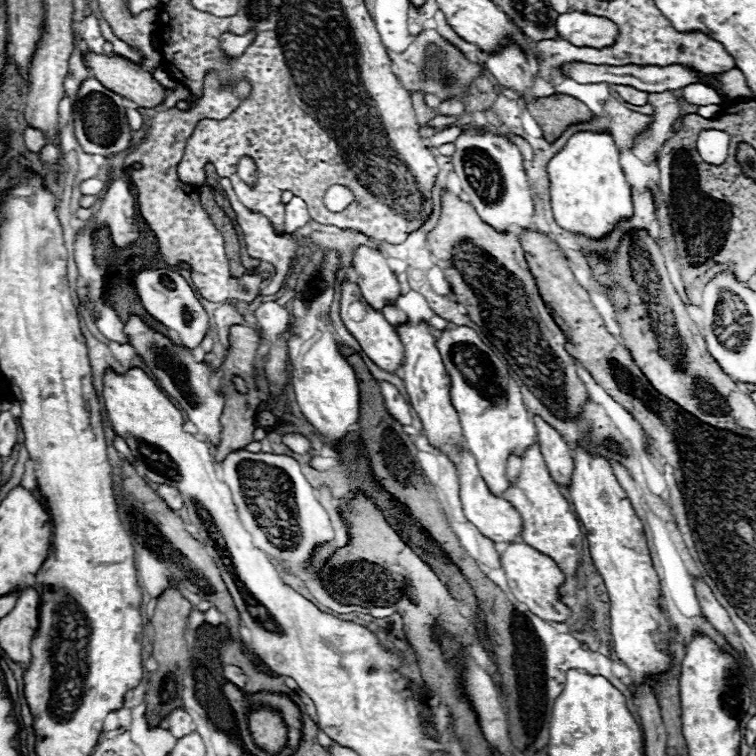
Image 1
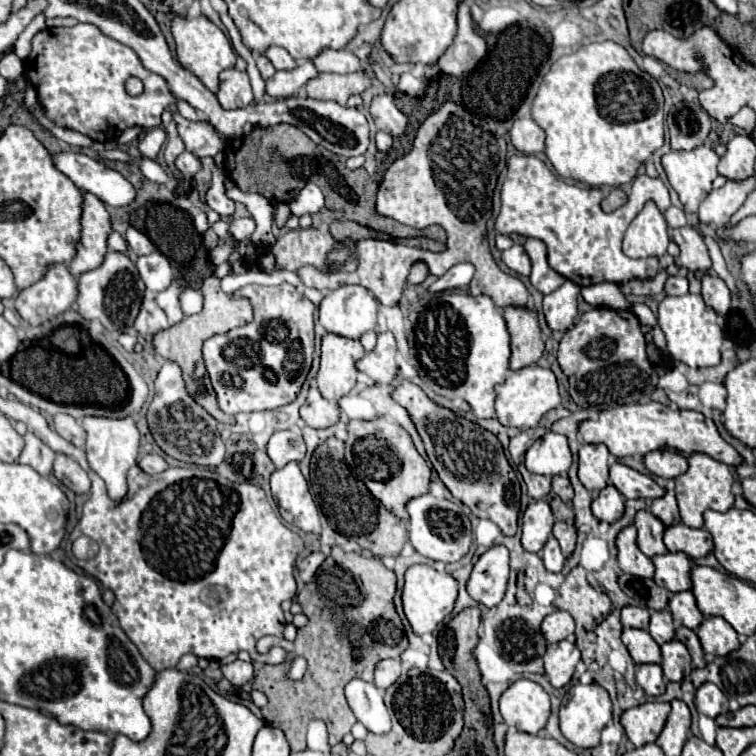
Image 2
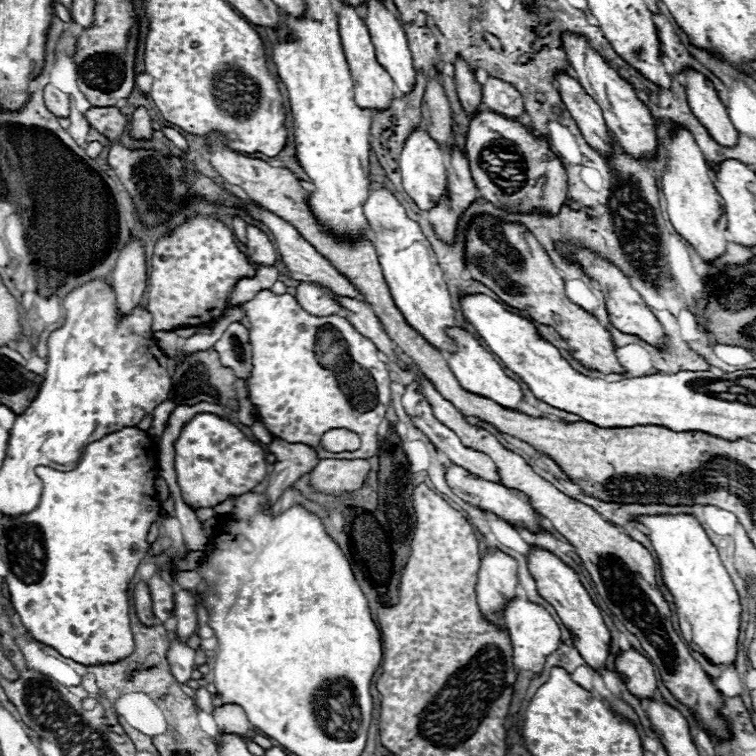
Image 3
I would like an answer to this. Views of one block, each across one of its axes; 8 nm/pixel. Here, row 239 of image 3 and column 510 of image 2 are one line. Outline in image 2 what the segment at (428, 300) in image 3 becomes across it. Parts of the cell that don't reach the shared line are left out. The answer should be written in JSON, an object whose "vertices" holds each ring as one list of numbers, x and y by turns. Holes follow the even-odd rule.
{"vertices":[[530,364,522,370,512,370,504,384,496,386,496,416,504,426,516,428,532,428,538,420,552,408,560,406,558,380,550,368,542,368,538,364]]}

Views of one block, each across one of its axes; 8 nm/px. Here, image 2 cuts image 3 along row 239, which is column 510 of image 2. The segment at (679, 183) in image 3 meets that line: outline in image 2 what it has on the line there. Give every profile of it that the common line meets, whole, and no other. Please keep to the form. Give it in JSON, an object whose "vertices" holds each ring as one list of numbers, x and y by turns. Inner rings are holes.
{"vertices":[[520,678,502,692,500,714,508,726,536,734,550,716,550,698,540,684]]}

